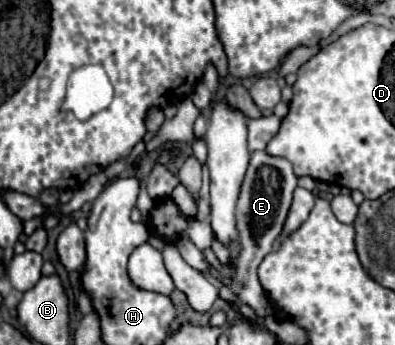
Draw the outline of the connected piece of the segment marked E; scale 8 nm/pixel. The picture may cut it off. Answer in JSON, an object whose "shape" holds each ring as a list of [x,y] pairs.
{"shape":[[[254,151],[250,157],[250,165],[246,177],[240,187],[240,197],[236,203],[236,225],[238,225],[238,243],[240,253],[230,263],[232,281],[230,289],[238,297],[238,305],[248,305],[258,317],[266,317],[270,313],[270,303],[266,293],[258,281],[258,265],[262,259],[274,249],[278,237],[282,235],[286,215],[292,205],[292,193],[298,185],[298,177],[292,171],[290,161],[284,157],[268,155],[266,151]]]}

